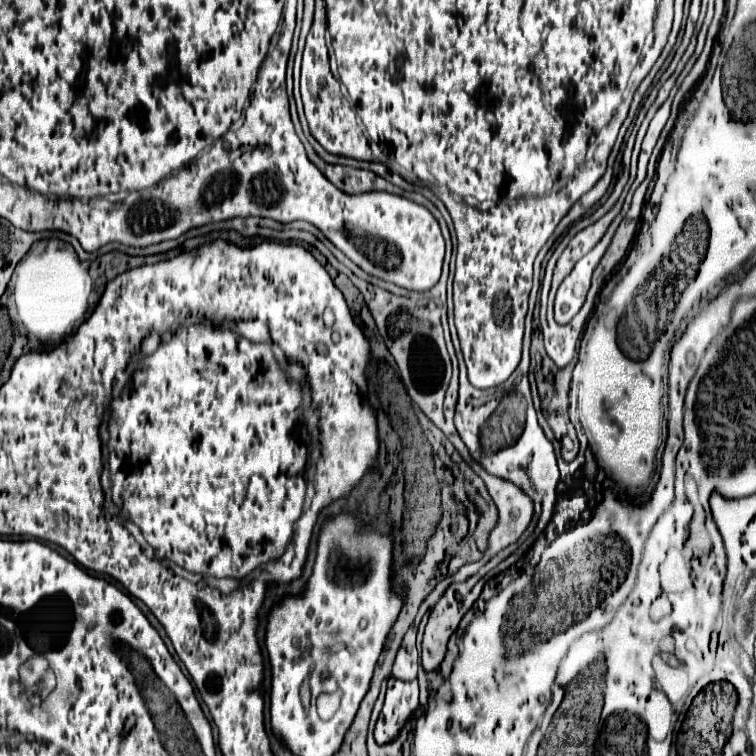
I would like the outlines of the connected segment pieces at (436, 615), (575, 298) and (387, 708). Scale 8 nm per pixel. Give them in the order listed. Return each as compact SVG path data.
M514 544L514 546L510 546L510 548L506 548L506 550L502 550L492 562L488 562L484 568L480 568L472 578L468 578L466 582L460 582L460 584L452 584L446 592L444 592L444 596L438 600L438 604L432 608L432 612L430 612L430 620L428 620L428 624L426 624L426 632L424 632L424 642L422 642L422 666L424 666L424 670L426 672L432 672L432 670L436 670L438 666L440 666L440 662L444 660L444 654L446 654L446 644L448 644L448 640L450 640L450 636L454 634L454 630L458 628L458 624L460 624L460 620L462 620L462 616L472 608L472 604L476 602L476 594L470 594L472 592L472 588L474 588L474 584L488 572L488 570L492 570L494 566L498 566L502 560L506 560L512 552L514 552L514 548L516 548L518 544Z
M618 220L612 222L612 226L608 228L608 232L604 234L604 238L592 248L592 252L588 252L570 272L570 276L560 284L558 294L556 294L556 306L554 306L554 318L558 324L566 324L570 322L578 310L582 308L586 294L590 290L590 282L592 282L592 274L596 270L596 266L600 264L608 244L612 242L612 236L618 228Z
M388 678L386 702L374 728L374 738L378 744L388 744L396 740L398 732L404 728L406 720L418 708L418 680L404 682L398 678Z

